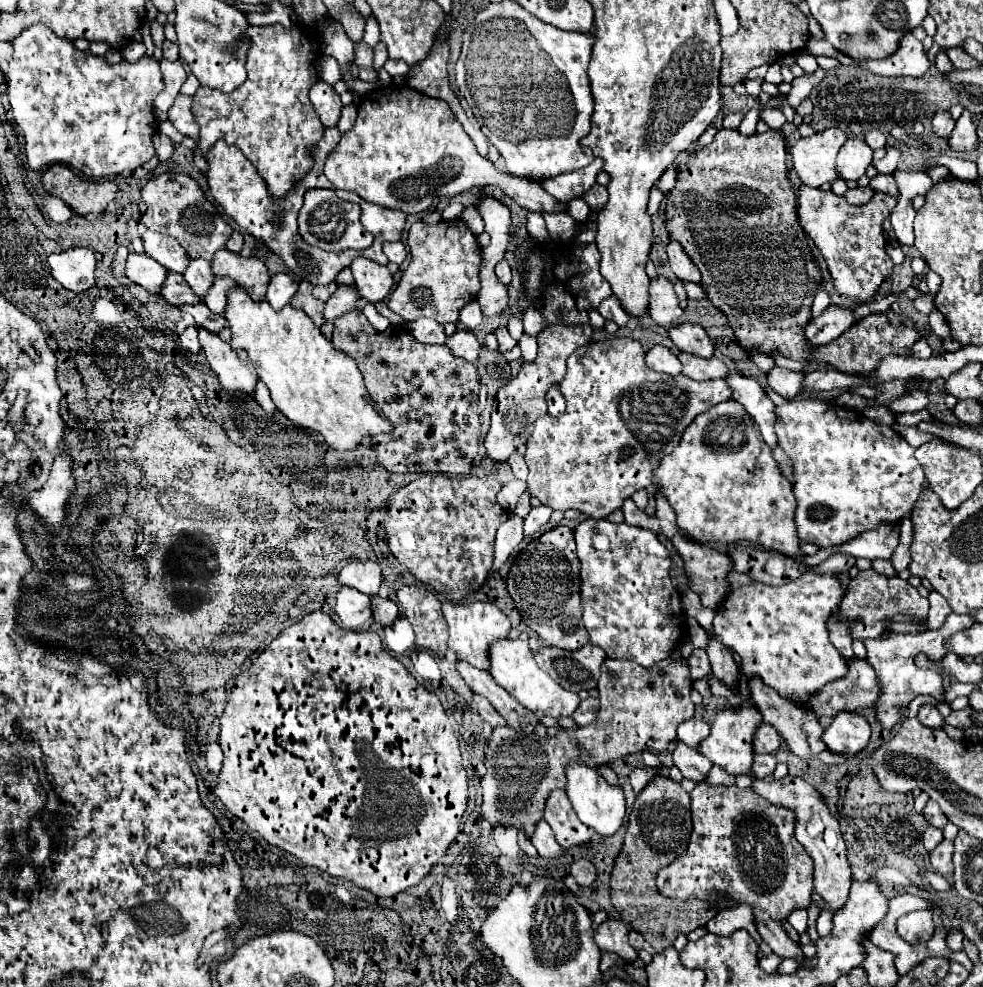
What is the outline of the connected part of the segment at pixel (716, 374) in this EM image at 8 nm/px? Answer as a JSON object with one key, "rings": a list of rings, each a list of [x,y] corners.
{"rings":[[[679,352],[677,358],[683,364],[683,374],[697,382],[717,380],[727,374],[727,366],[719,358],[701,358],[701,356],[693,356],[687,352]]]}

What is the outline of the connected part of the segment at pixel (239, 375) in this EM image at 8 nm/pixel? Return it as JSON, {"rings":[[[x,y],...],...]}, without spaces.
{"rings":[[[199,328],[199,342],[211,370],[217,374],[221,390],[253,396],[257,386],[257,370],[245,356],[245,350],[233,350],[217,334]]]}

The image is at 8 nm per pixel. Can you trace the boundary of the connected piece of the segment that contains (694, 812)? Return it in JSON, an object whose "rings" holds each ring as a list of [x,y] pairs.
{"rings":[[[701,782],[691,792],[691,820],[693,830],[685,854],[681,854],[673,864],[661,868],[657,874],[659,892],[675,900],[699,898],[711,906],[715,906],[719,898],[729,902],[733,900],[733,904],[751,904],[757,932],[771,946],[771,950],[783,958],[799,958],[801,962],[803,954],[799,944],[787,936],[781,924],[793,910],[807,908],[813,892],[813,858],[793,836],[793,812],[789,812],[789,808],[771,804],[769,800],[757,796],[751,788],[741,790],[735,784],[713,786],[709,782]]]}

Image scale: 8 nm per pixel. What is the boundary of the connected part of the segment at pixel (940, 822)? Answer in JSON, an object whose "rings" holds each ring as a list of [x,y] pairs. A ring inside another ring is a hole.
{"rings":[[[929,800],[927,806],[923,808],[923,816],[925,816],[925,820],[927,820],[931,826],[935,826],[935,828],[943,828],[943,826],[949,822],[947,816],[941,812],[939,804],[933,802],[933,800]]]}

